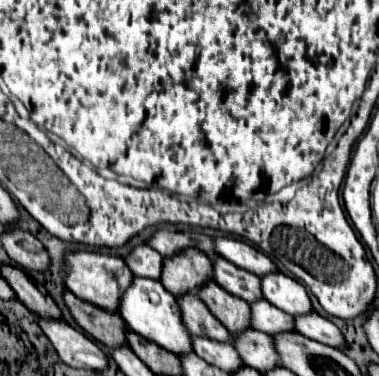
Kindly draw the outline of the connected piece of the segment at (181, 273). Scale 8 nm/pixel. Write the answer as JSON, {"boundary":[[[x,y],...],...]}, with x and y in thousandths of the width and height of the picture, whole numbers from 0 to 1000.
{"boundary":[[[493,662],[478,678],[441,684],[430,694],[425,753],[462,790],[483,790],[488,779],[530,769],[541,747],[557,747],[562,737],[551,737],[551,726],[562,726],[551,684],[541,684],[525,662]]]}

